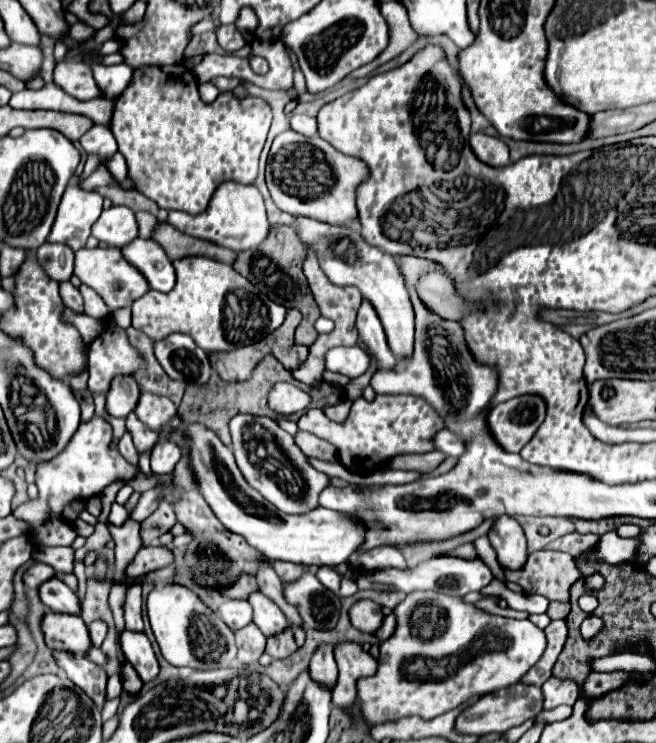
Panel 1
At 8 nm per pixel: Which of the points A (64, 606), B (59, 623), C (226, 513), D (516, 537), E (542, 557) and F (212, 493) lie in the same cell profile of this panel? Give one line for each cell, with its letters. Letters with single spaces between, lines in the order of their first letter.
A
B
C F
D
E

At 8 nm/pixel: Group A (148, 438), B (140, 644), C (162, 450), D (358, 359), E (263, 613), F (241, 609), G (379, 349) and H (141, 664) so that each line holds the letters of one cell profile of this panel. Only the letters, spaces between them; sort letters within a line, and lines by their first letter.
A
B H
C
D
E
F
G

